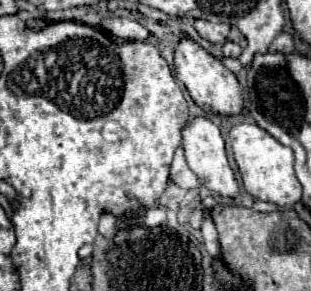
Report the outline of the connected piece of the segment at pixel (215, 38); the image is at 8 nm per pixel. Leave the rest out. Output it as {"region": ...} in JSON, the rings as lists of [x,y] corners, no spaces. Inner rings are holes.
{"region":[[[195,20],[195,30],[199,32],[201,38],[205,38],[213,44],[223,44],[227,40],[231,26],[229,24],[213,24],[207,20]]]}

